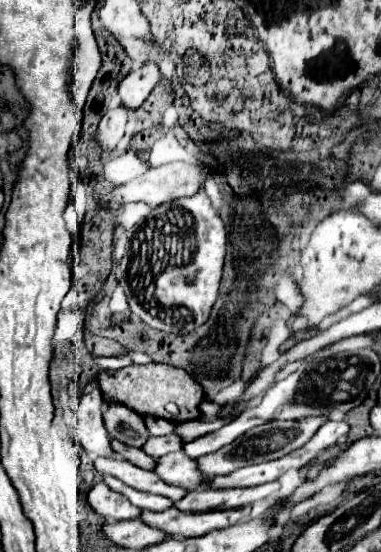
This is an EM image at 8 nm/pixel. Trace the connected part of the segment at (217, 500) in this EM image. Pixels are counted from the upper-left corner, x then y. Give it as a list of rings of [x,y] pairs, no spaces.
[[[264,483],[258,487],[242,487],[242,489],[198,489],[190,491],[182,501],[174,503],[182,511],[212,511],[212,509],[226,509],[226,507],[244,507],[252,505],[258,499],[266,499],[268,495],[276,493],[280,483]]]

